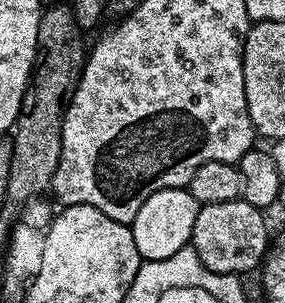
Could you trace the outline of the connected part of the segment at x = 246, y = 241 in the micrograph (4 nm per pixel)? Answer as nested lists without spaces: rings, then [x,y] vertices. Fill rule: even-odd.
[[[243,199],[201,205],[189,243],[196,250],[202,265],[216,274],[238,276],[252,271],[254,267],[255,271],[265,261],[268,251],[262,209]]]

